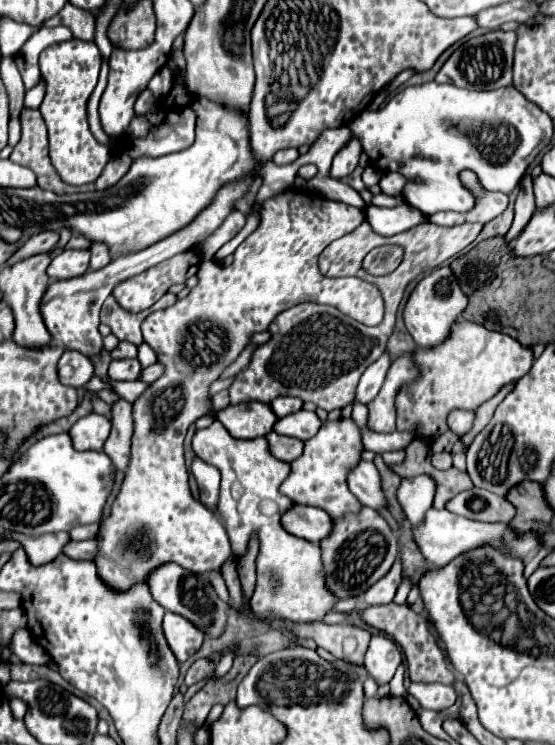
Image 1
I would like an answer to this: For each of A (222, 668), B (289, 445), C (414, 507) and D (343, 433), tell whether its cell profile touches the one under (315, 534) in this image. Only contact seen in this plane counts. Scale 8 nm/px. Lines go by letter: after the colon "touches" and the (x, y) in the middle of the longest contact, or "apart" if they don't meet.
A: apart
B: apart
C: apart
D: touches (315, 507)

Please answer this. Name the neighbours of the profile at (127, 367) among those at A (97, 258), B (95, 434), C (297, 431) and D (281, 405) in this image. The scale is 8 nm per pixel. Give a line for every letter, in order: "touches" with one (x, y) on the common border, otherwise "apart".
A: apart
B: apart
C: apart
D: apart

